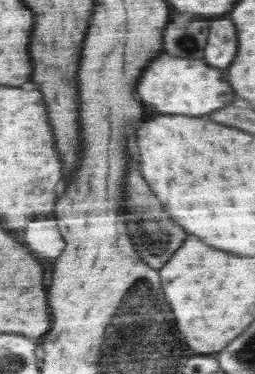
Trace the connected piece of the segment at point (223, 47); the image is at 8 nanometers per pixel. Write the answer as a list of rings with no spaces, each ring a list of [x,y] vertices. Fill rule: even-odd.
[[[229,18],[214,20],[210,26],[204,60],[216,68],[226,70],[226,66],[230,66],[236,56],[238,42],[238,30],[234,22],[230,22]]]

